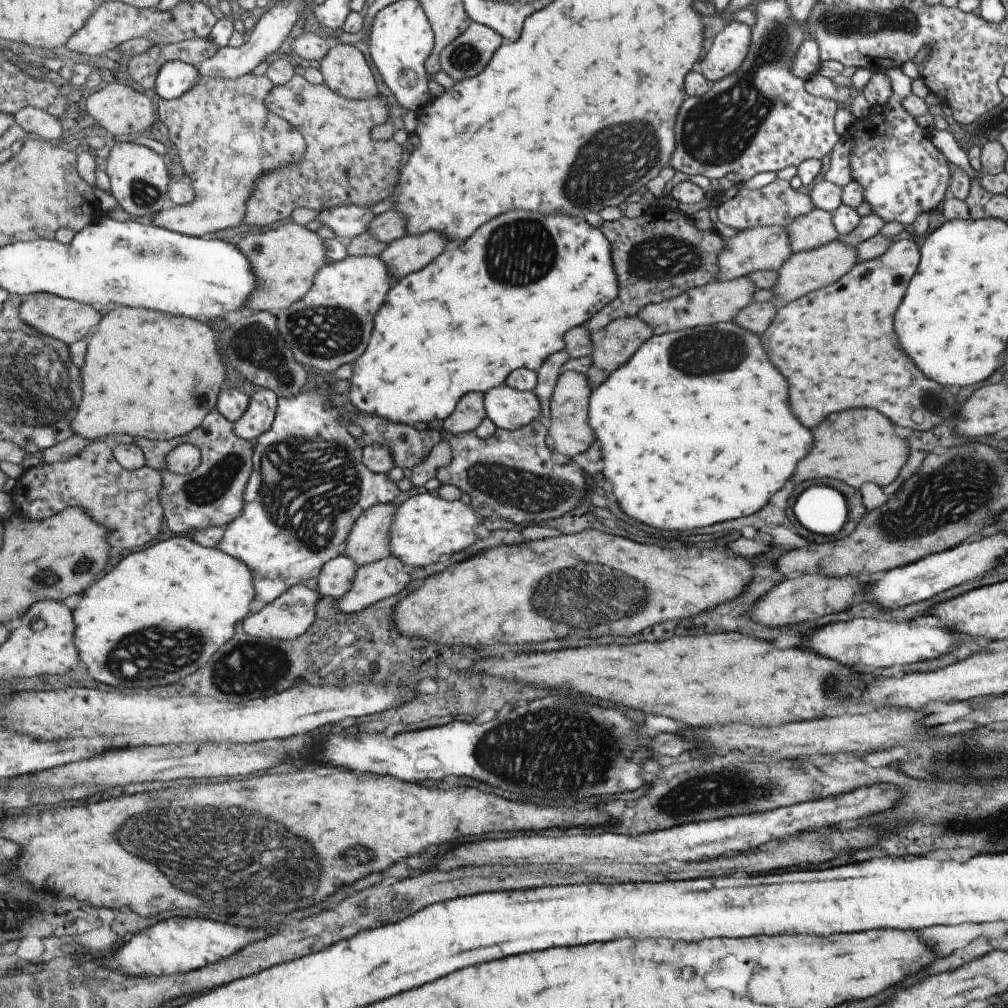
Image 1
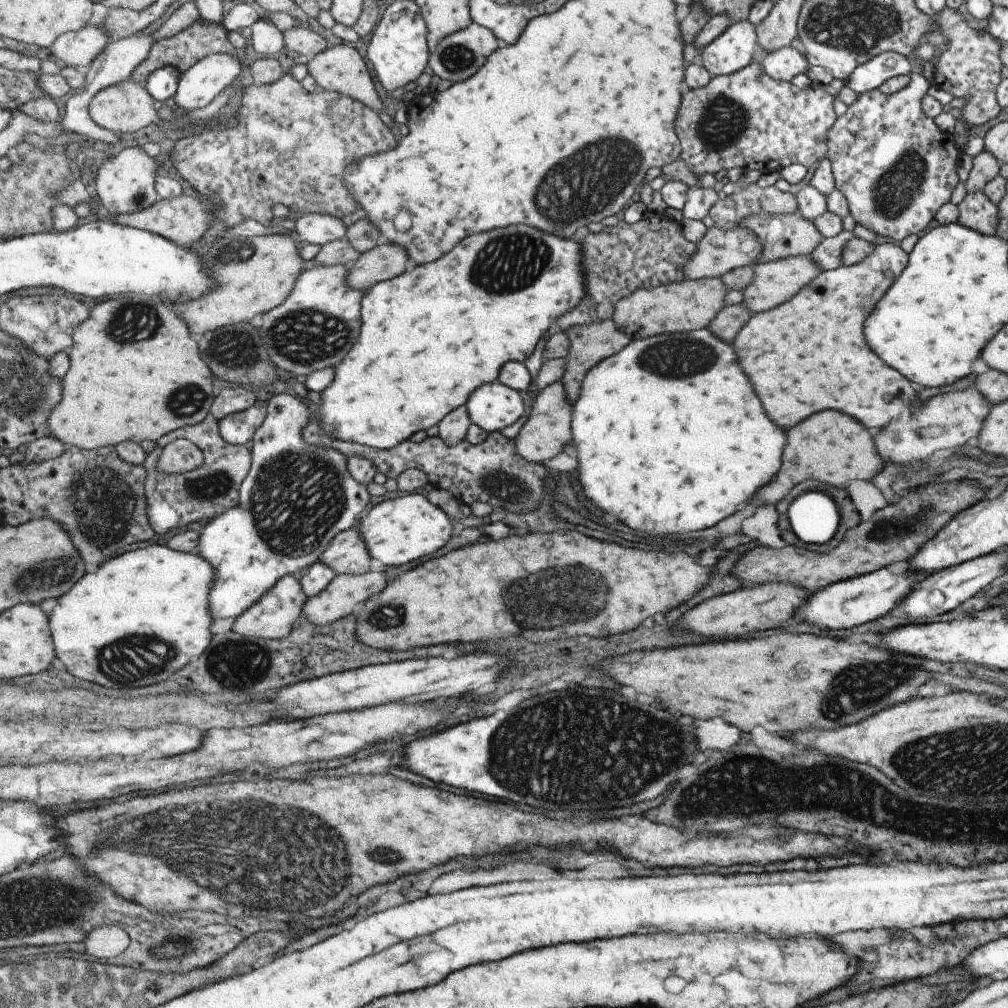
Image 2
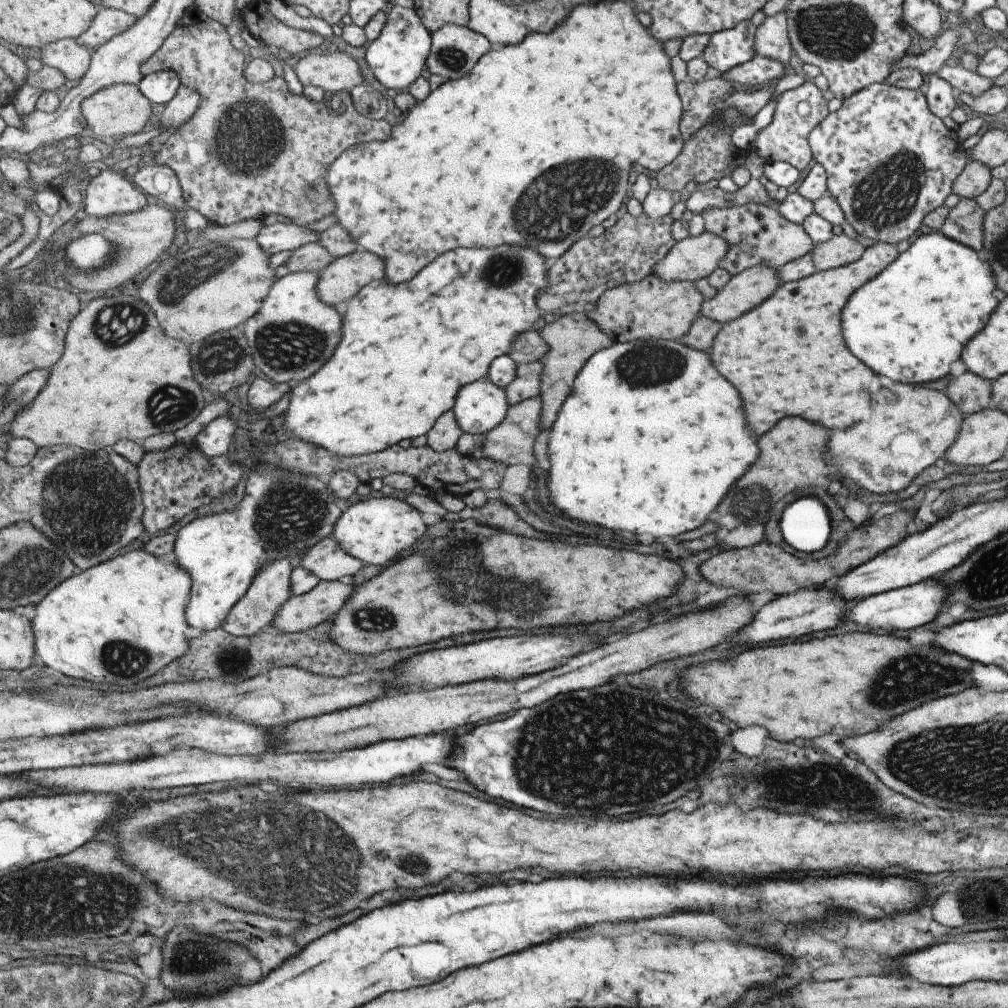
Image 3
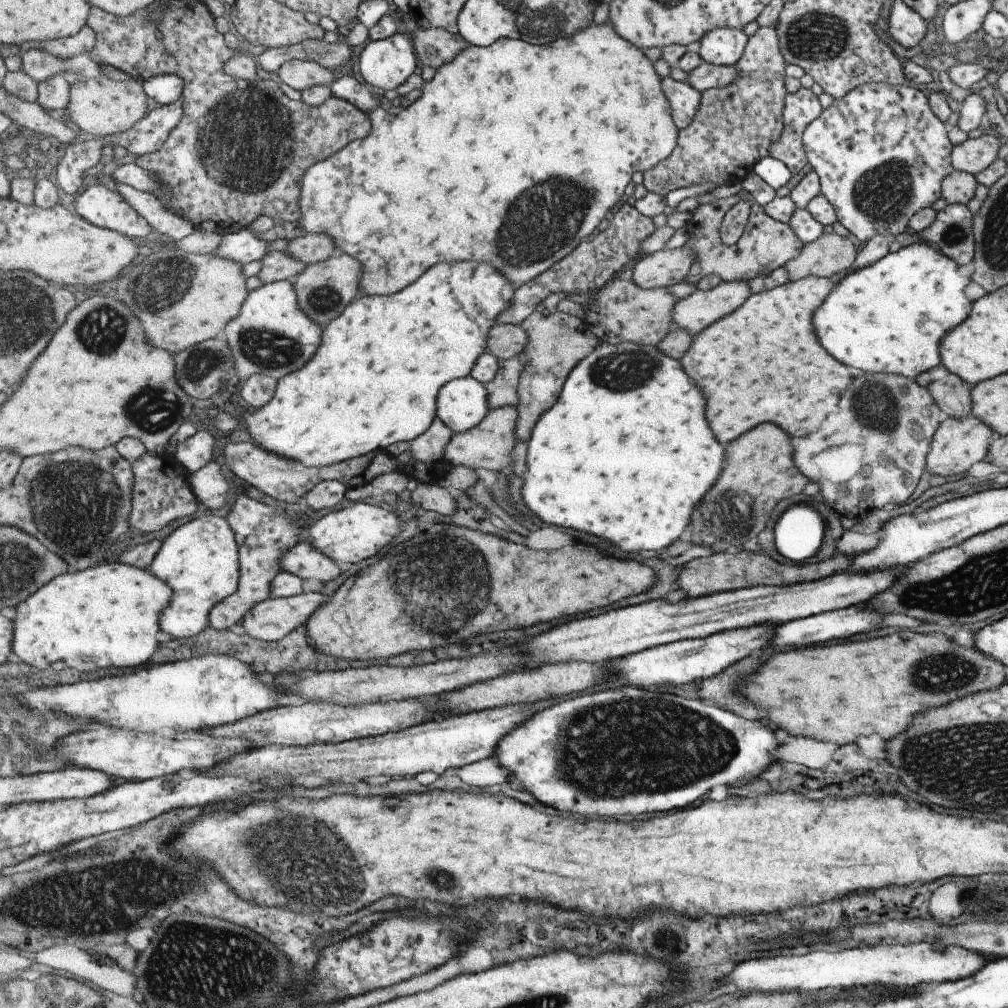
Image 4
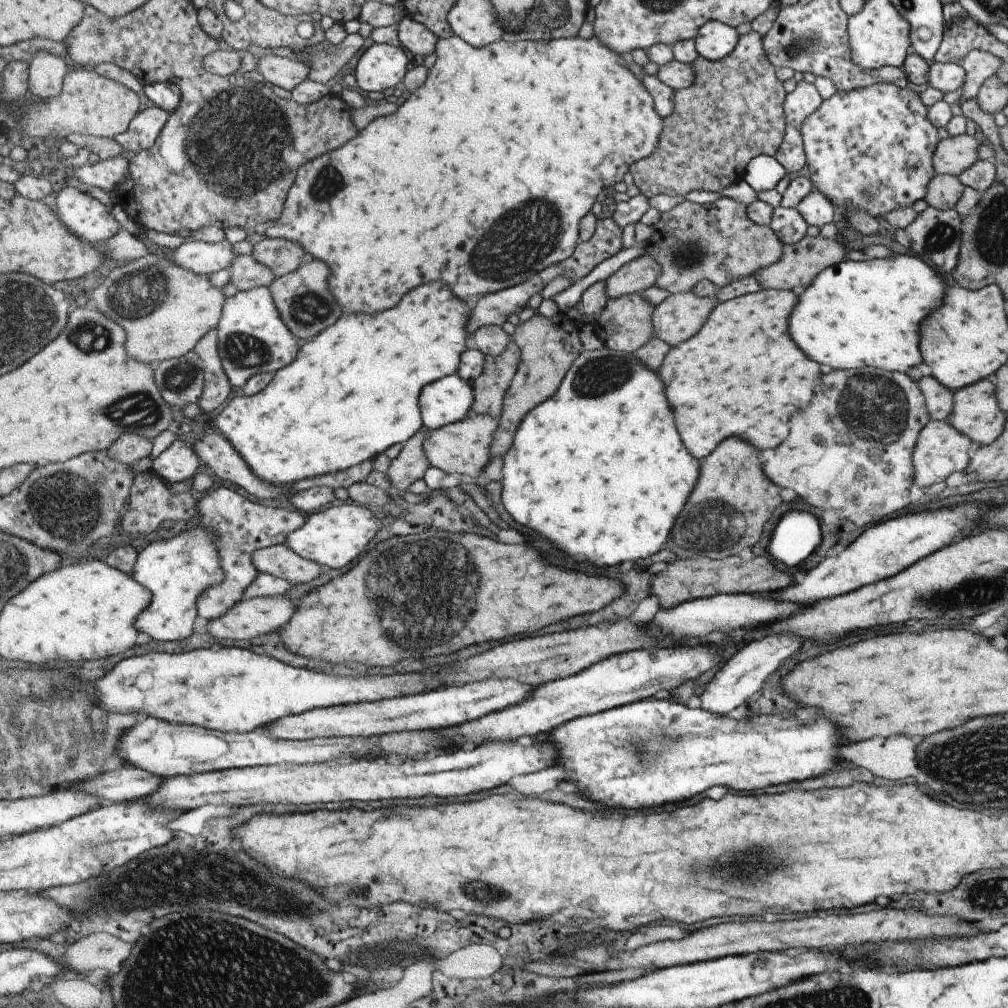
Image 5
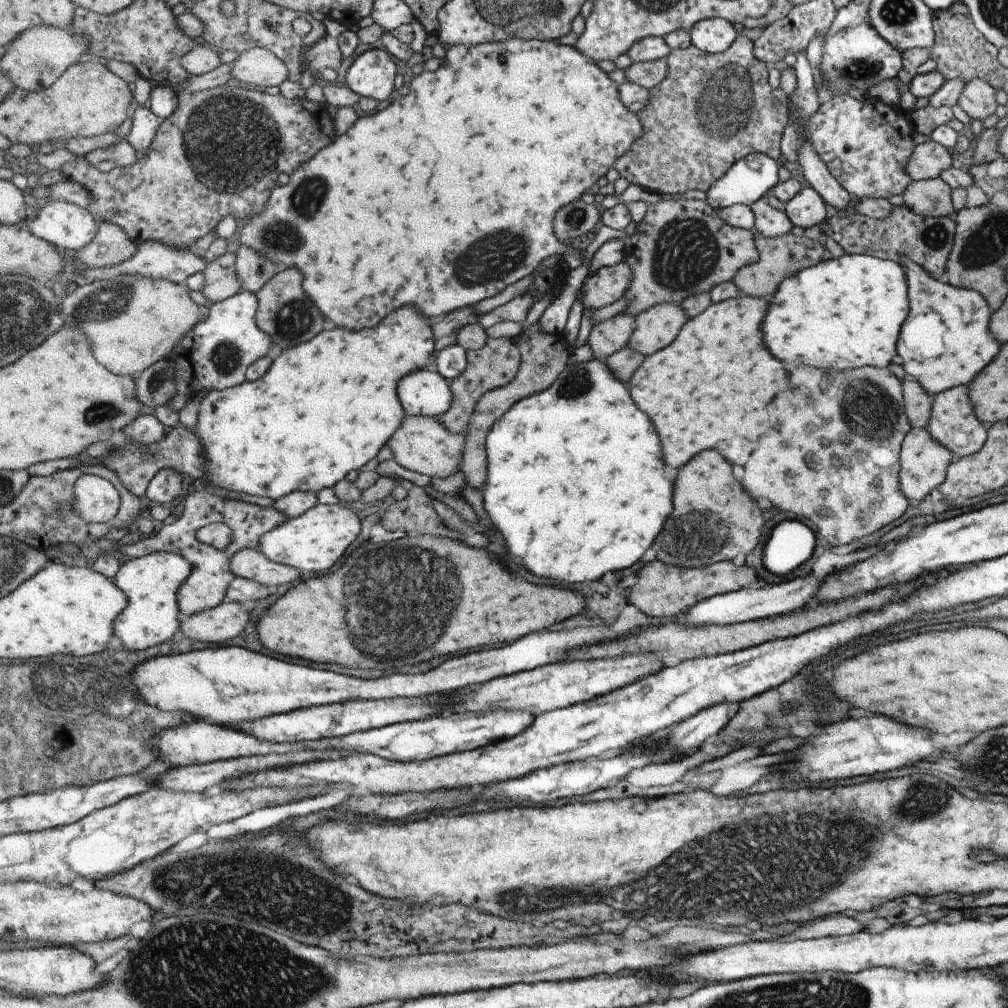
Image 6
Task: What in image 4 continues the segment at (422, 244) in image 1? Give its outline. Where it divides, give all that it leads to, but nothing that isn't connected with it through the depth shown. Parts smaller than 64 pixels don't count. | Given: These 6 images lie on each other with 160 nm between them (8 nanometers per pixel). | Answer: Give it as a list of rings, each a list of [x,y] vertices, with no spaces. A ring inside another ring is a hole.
[[[338,252],[326,261],[309,265],[295,280],[299,304],[315,322],[326,327],[345,312],[354,299],[361,294],[360,280],[364,264],[350,254]]]

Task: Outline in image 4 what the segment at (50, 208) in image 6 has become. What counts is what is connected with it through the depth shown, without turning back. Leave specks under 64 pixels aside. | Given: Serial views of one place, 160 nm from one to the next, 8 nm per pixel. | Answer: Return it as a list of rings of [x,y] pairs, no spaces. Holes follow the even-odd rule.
[[[98,183],[83,189],[75,198],[74,208],[89,222],[116,230],[131,238],[145,238],[153,232],[151,224],[116,190]]]

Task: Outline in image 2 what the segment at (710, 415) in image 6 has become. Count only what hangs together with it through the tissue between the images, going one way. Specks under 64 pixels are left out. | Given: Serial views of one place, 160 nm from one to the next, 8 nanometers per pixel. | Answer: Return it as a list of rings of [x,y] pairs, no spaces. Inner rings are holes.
[[[893,242],[874,245],[871,253],[861,262],[822,271],[807,286],[801,286],[786,302],[770,310],[752,315],[732,339],[737,362],[753,382],[767,416],[779,428],[791,428],[819,410],[839,410],[853,416],[867,430],[881,428],[895,420],[905,406],[916,403],[917,392],[901,374],[887,368],[867,348],[863,336],[863,322],[875,302],[883,296],[907,264],[907,254]]]

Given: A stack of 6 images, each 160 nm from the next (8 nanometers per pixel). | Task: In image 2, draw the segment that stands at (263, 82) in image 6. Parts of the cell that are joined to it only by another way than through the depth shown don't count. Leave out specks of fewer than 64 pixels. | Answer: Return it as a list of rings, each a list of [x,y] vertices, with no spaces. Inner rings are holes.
[[[347,43],[329,48],[325,52],[310,58],[306,67],[308,74],[317,80],[321,89],[336,91],[350,98],[358,99],[359,102],[366,103],[376,112],[383,110],[383,102],[381,102],[381,98],[377,94],[377,88],[375,88],[375,82],[371,78],[371,72],[369,72],[367,64],[365,64],[365,60],[363,60],[363,56],[359,54],[357,48],[353,48]]]

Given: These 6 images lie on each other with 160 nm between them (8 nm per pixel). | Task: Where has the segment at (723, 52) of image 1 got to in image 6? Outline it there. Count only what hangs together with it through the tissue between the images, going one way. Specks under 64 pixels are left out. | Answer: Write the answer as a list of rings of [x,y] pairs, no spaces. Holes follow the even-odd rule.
[[[722,18],[697,21],[688,30],[691,45],[704,53],[720,53],[735,40],[737,29]]]

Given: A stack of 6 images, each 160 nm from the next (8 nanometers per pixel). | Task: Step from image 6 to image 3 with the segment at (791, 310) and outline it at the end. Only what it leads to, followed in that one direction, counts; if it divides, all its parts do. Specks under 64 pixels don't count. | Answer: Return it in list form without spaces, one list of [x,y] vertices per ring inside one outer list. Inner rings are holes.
[[[939,231],[921,234],[891,264],[847,296],[839,312],[841,338],[855,358],[869,366],[875,375],[908,384],[937,380],[948,374],[949,364],[959,359],[963,346],[987,324],[998,302],[993,296],[995,289],[995,278],[982,255]]]

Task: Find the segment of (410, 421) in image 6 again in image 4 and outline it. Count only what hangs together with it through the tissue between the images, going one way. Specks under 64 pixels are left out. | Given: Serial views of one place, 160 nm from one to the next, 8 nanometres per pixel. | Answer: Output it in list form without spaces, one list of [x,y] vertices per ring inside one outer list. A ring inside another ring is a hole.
[[[506,406],[491,409],[485,420],[474,429],[464,433],[455,433],[446,450],[445,461],[448,466],[466,466],[473,470],[508,471],[513,464],[513,452],[517,446],[519,409],[516,406]]]

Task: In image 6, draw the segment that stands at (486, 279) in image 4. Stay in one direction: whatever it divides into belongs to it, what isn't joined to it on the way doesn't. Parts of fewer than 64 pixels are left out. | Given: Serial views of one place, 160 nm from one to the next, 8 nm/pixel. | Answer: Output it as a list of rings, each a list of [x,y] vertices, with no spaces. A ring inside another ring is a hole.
[[[405,305],[371,328],[323,330],[311,342],[282,351],[261,380],[210,392],[194,428],[204,444],[206,479],[235,492],[277,500],[296,490],[333,488],[349,472],[363,468],[379,456],[406,421],[398,393],[400,380],[437,360],[434,319],[413,305]]]

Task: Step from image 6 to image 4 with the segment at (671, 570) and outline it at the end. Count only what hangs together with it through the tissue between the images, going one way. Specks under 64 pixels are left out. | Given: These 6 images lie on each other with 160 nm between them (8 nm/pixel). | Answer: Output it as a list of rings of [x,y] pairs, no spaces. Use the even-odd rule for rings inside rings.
[[[745,549],[727,550],[713,553],[706,557],[697,557],[685,563],[681,574],[676,576],[677,589],[685,591],[685,597],[700,597],[723,591],[734,591],[754,587],[757,585],[785,586],[785,584],[797,584],[816,581],[829,574],[845,571],[854,556],[843,553],[835,553],[826,560],[815,562],[815,564],[779,564],[773,558],[759,551],[745,551]]]

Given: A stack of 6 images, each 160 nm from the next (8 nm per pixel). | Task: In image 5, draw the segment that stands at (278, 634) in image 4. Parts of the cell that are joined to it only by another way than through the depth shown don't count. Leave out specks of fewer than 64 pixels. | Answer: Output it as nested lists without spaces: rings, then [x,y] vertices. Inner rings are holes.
[[[286,595],[251,597],[239,601],[227,614],[221,618],[209,622],[207,632],[213,637],[228,641],[248,641],[257,637],[265,636],[275,632],[280,632],[286,627],[295,616],[298,606],[297,601],[286,597]]]

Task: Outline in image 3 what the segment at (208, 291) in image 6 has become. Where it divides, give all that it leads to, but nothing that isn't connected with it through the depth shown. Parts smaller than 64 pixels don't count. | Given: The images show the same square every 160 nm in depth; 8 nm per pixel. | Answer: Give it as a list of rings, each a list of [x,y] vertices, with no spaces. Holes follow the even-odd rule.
[[[311,242],[293,251],[289,260],[285,263],[285,267],[289,273],[299,271],[319,273],[327,268],[333,260],[336,260],[336,258],[327,248]]]

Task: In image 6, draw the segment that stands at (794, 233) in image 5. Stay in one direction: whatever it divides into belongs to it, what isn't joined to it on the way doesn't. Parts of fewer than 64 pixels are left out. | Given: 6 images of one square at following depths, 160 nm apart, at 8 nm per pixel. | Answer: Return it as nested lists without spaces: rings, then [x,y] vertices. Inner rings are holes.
[[[758,198],[749,205],[754,214],[753,231],[764,237],[778,237],[790,233],[794,224],[786,217],[785,211],[772,208],[768,202]]]

